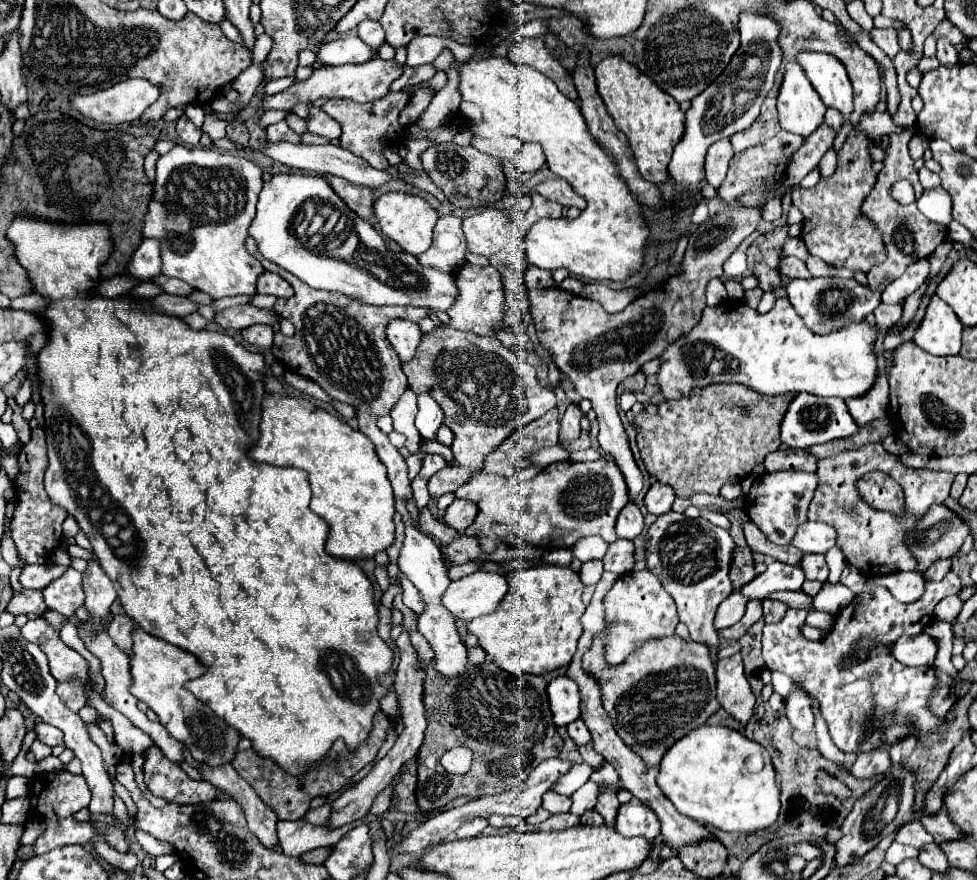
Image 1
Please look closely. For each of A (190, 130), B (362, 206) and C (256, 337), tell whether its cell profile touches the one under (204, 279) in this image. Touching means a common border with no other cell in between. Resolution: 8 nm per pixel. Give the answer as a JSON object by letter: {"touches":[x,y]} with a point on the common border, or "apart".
{"A":{"touches":[190,146]},"B":"apart","C":"apart"}

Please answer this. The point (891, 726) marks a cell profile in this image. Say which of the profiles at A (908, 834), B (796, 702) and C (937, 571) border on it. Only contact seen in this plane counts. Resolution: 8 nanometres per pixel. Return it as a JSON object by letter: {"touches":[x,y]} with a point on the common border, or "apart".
{"A":"apart","B":{"touches":[801,685]},"C":{"touches":[938,581]}}

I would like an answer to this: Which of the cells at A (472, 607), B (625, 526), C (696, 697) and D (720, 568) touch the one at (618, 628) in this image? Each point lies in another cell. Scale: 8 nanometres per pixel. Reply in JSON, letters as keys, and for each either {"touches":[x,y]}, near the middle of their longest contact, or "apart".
{"A":"apart","B":"apart","C":{"touches":[628,654]},"D":{"touches":[666,591]}}

